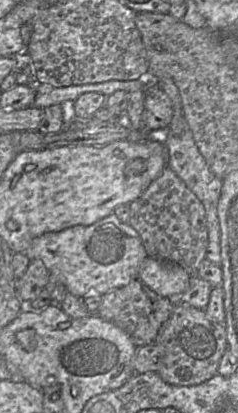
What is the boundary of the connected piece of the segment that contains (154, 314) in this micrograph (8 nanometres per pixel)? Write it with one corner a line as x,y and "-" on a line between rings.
139,275
132,278
127,285
101,296
101,303
96,314
125,331
136,347
155,342
161,326
171,315
175,305
174,301
159,296
151,290

